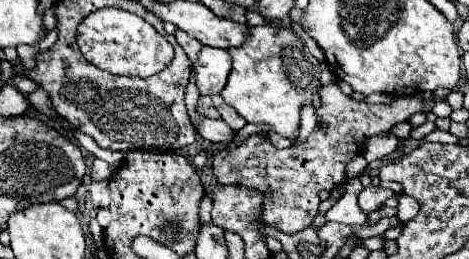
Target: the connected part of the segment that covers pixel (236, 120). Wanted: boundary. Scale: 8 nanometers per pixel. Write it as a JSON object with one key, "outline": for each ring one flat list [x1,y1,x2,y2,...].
{"outline":[[215,94,215,96,211,96,213,98,213,104,215,104,215,108,217,108,217,112,221,114,221,118,225,120,225,124,229,124,233,130,241,130,247,122,235,112,235,108,231,108,219,94]]}

